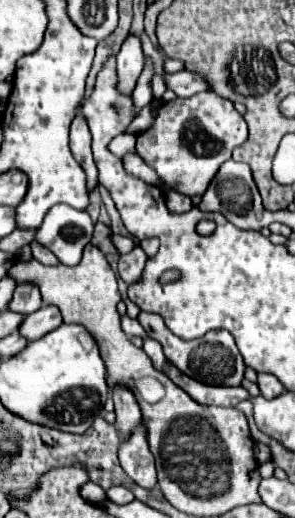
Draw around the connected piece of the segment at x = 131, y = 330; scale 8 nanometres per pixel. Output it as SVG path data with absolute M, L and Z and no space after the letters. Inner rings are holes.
M123 316L123 318L121 318L121 324L123 324L123 330L125 330L125 334L127 334L127 336L139 336L139 338L147 338L145 330L139 326L139 322L137 322L137 320L131 320L129 316Z

